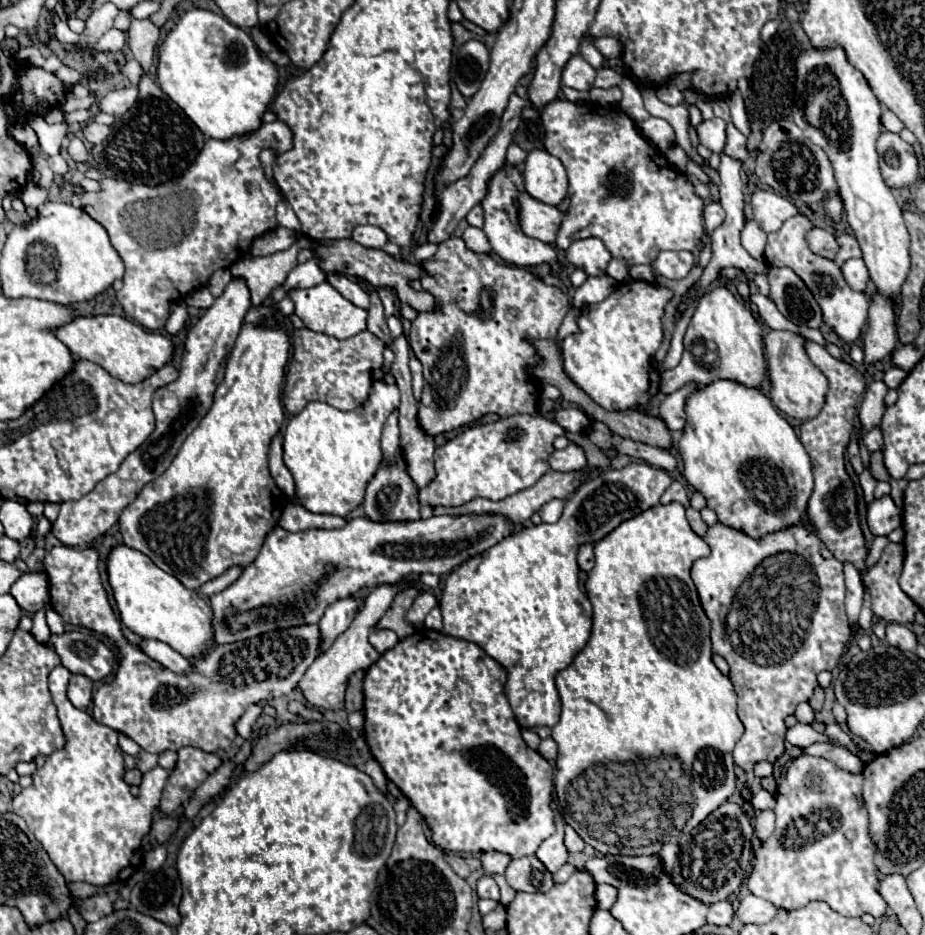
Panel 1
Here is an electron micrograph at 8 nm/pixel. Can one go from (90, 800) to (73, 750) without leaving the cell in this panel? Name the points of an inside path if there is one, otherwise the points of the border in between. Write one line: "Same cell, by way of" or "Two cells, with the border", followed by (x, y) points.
Same cell, by way of (92, 794)

